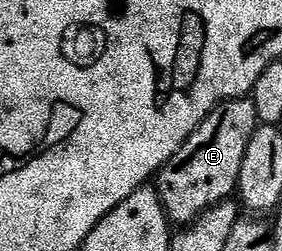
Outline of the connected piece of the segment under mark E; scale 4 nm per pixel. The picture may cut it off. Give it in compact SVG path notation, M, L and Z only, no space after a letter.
M250 98L225 100L212 109L208 118L204 118L204 122L200 122L188 142L184 142L184 146L180 146L176 154L172 154L172 158L158 171L156 177L156 191L171 225L190 224L204 210L221 204L223 200L231 199L237 193L240 166L244 166L244 150L248 150L248 142L252 142L252 134L259 127L256 106Z

